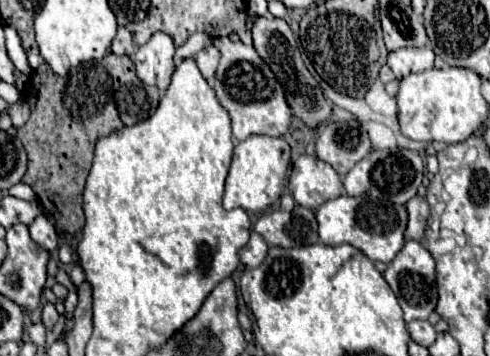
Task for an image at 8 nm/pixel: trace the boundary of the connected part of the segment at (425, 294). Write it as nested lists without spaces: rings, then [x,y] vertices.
[[[407,240],[401,252],[393,262],[389,262],[387,270],[383,272],[385,282],[395,292],[399,306],[403,308],[405,322],[411,320],[427,320],[427,316],[435,310],[437,304],[437,286],[435,286],[435,262],[431,254],[415,240]]]

